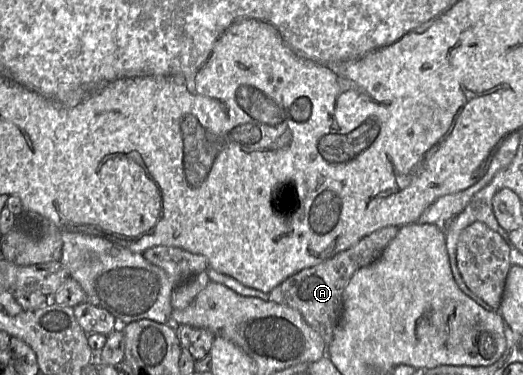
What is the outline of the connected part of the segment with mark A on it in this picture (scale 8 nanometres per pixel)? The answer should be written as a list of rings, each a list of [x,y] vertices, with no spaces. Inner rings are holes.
[[[387,226],[364,238],[334,257],[303,269],[288,277],[269,293],[269,300],[299,311],[309,326],[317,331],[328,345],[343,311],[343,292],[352,276],[359,269],[375,262],[397,236],[400,227]]]

